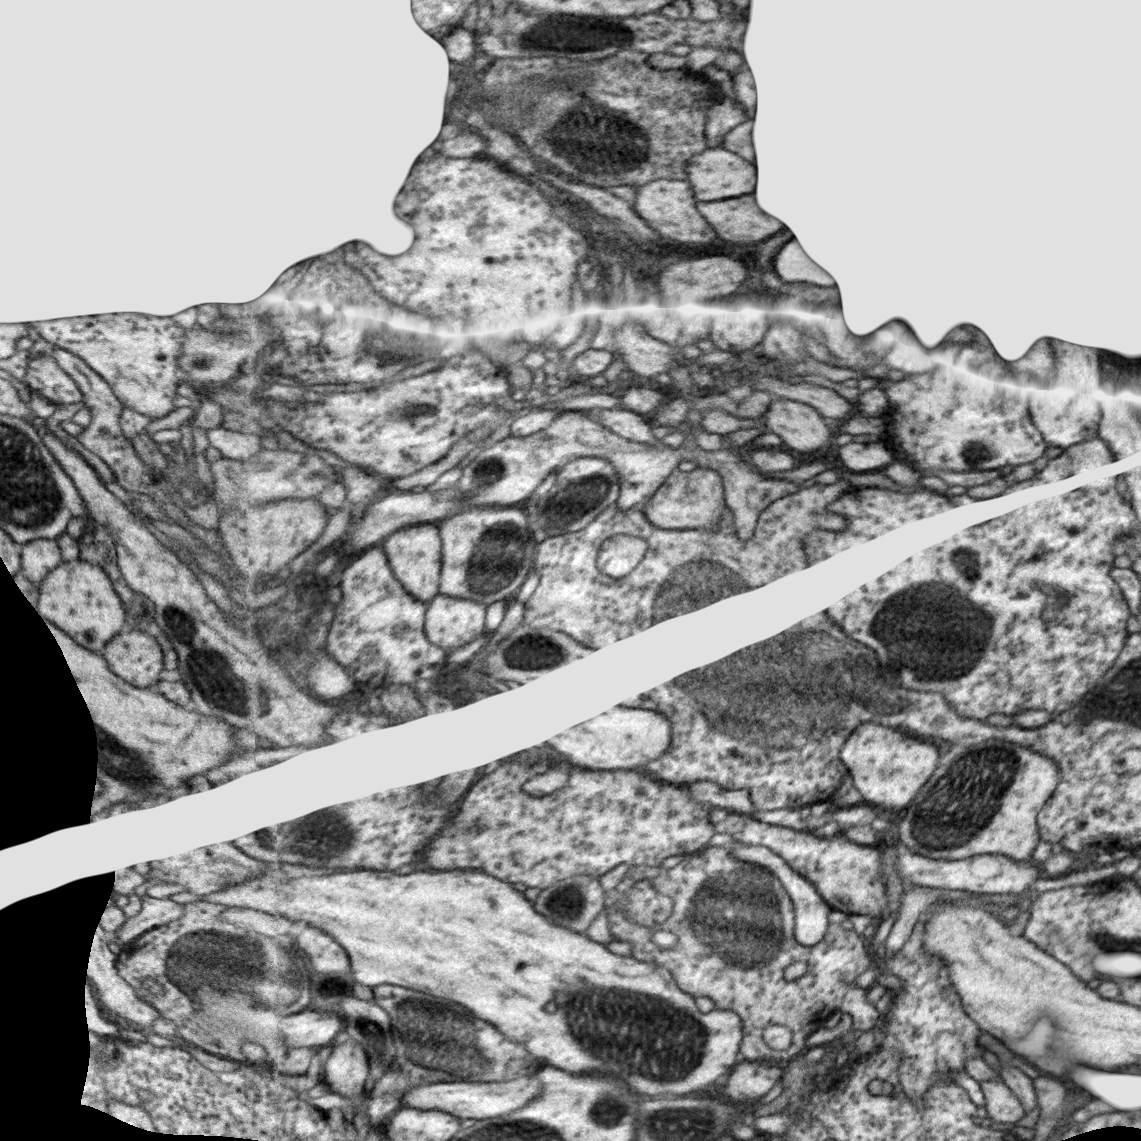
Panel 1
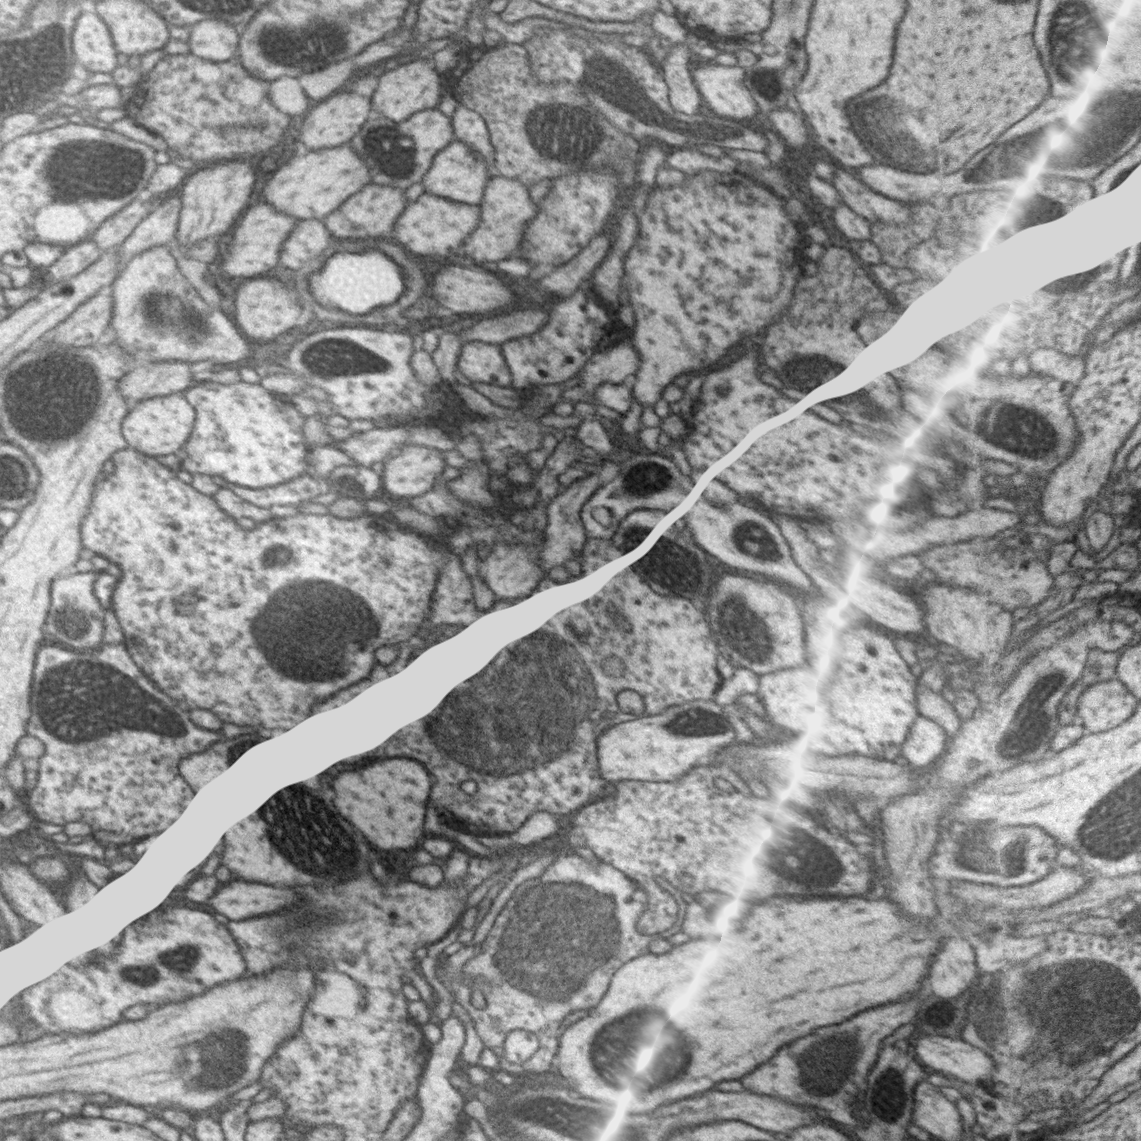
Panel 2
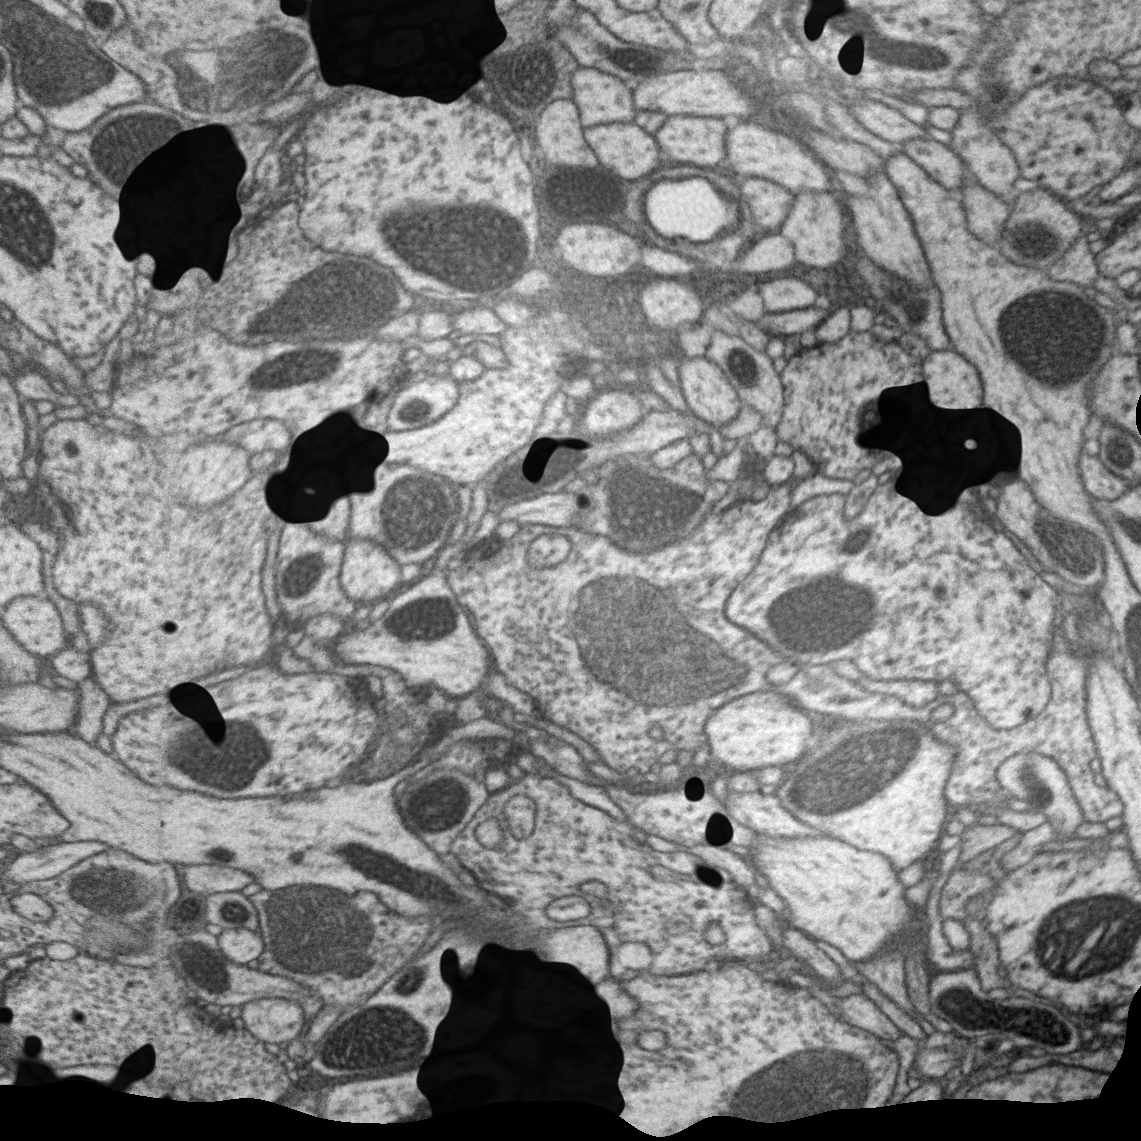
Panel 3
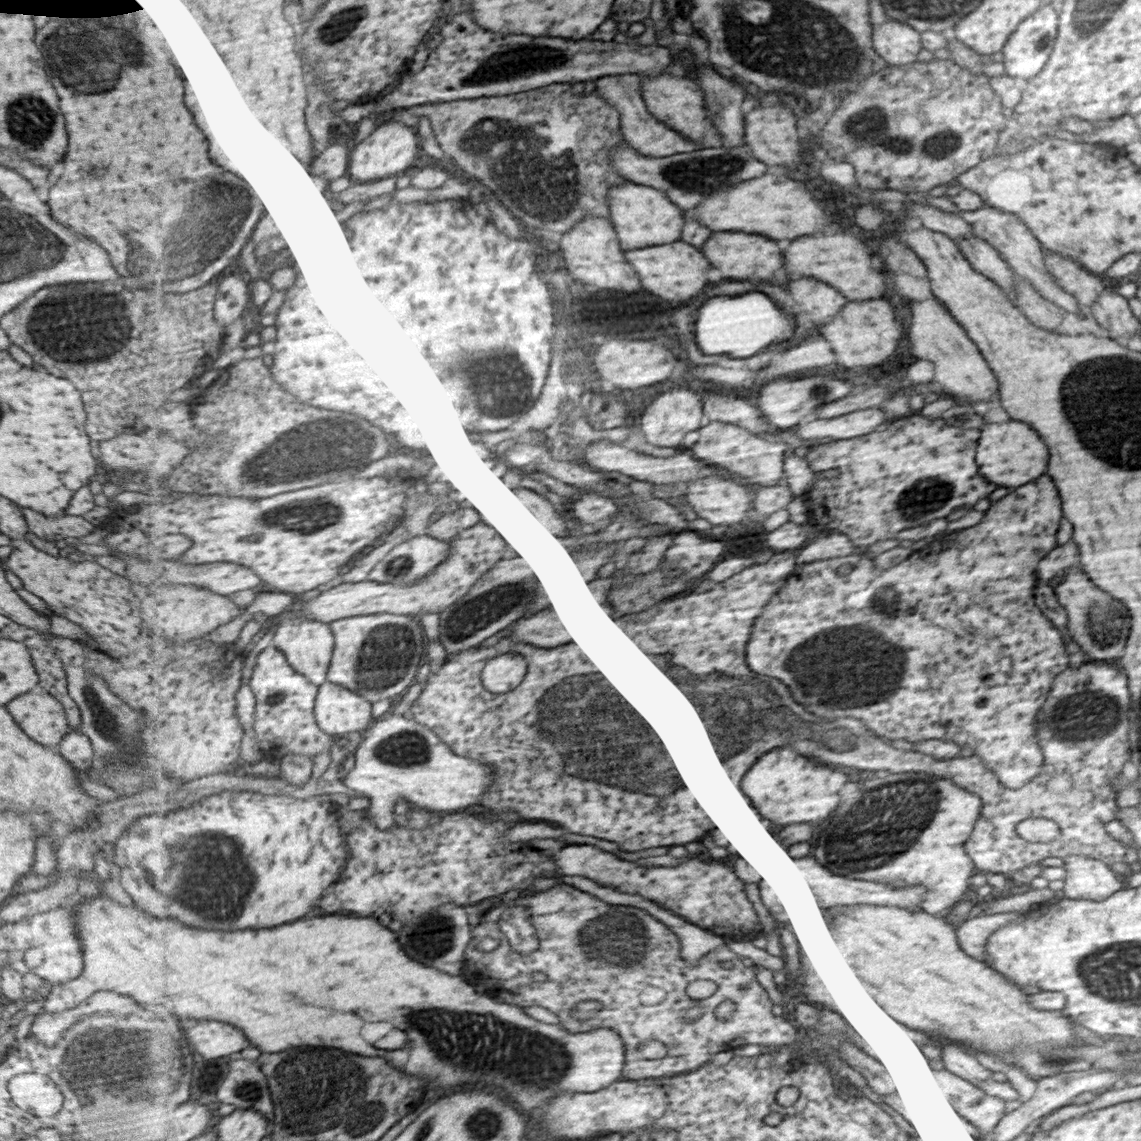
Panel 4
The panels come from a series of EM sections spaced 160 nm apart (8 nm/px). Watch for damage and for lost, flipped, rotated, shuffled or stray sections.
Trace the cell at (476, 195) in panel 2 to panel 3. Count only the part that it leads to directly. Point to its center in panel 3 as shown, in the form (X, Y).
(600, 98)

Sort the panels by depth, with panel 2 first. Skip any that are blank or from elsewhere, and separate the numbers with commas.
2, 1, 4, 3

